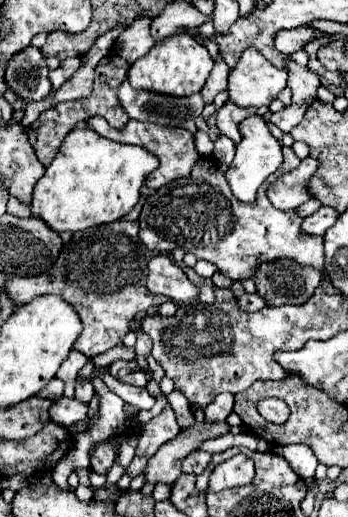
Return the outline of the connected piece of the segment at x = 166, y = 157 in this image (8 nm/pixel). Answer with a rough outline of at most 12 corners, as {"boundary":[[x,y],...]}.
{"boundary":[[88,120],[100,136],[136,144],[158,156],[146,176],[160,188],[190,174],[200,160],[184,128],[130,120],[122,130]]}

